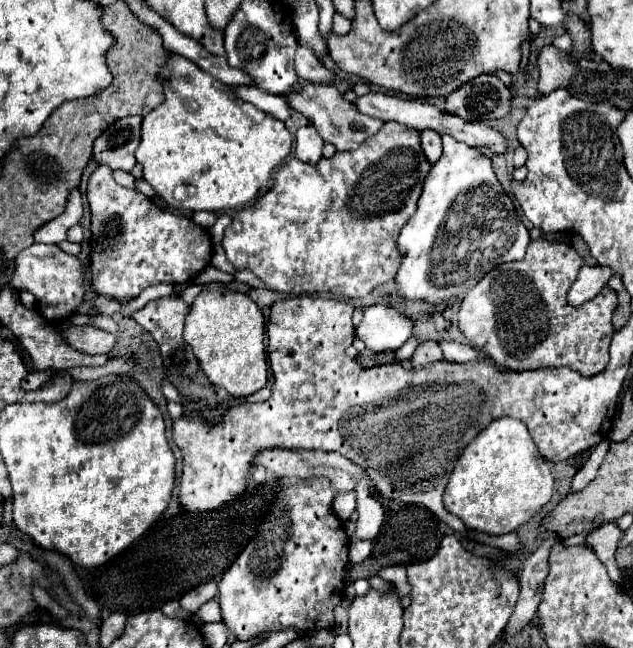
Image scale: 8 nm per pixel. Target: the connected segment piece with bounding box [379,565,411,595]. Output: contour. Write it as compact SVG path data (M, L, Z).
M405 565L387 567L387 569L383 569L383 571L379 573L379 577L381 577L381 579L387 579L387 581L393 581L403 595L407 595L407 593L411 591L411 587L407 585L409 581L407 581L407 567L405 567Z

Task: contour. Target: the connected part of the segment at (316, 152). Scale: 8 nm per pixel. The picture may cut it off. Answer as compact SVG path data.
M305 125L295 135L295 157L303 163L317 163L321 159L323 139L313 125Z

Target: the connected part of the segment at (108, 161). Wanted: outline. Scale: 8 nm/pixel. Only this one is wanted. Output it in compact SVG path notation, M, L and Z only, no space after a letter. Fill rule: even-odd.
M141 117L117 119L93 145L93 157L99 165L111 169L131 171L135 161L135 149L141 141Z

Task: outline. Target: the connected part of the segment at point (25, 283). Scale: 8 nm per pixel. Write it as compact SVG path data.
M31 245L17 255L15 265L17 265L17 269L15 269L15 275L11 281L13 287L19 291L31 291L37 297L39 311L45 315L45 319L51 321L51 315L71 315L83 303L85 283L87 283L85 281L85 267L75 255L65 253L59 245Z

